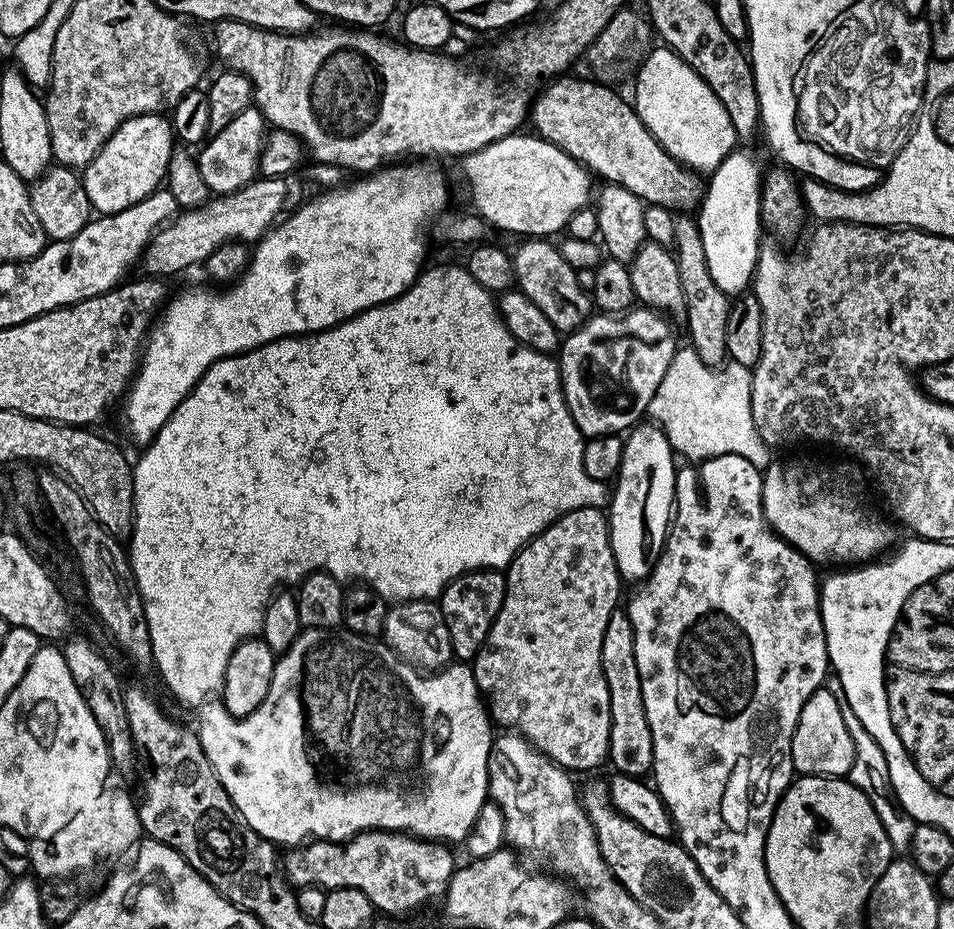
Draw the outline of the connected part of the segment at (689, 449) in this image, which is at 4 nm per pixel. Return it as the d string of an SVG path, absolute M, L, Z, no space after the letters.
M691 346L677 347L674 358L666 370L666 378L658 382L658 390L654 390L654 398L647 410L651 423L664 431L670 442L673 453L689 456L689 461L708 460L711 456L738 454L738 458L746 458L758 469L765 469L773 463L774 456L762 438L756 435L754 418L752 417L752 369L741 364L725 363L713 366L702 362Z

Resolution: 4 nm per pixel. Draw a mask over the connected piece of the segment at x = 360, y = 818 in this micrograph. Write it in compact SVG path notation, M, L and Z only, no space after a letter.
M304 628L299 638L285 652L279 653L268 693L249 716L237 718L228 713L223 703L212 703L205 702L198 708L198 735L202 750L244 823L254 829L261 840L273 845L300 846L309 838L313 841L347 842L373 830L405 833L426 841L464 842L468 839L468 831L474 826L474 818L478 818L478 810L482 810L482 806L489 799L488 755L492 749L494 731L492 732L493 725L490 723L480 688L467 663L453 662L431 674L425 674L421 669L404 663L379 639L334 628Z

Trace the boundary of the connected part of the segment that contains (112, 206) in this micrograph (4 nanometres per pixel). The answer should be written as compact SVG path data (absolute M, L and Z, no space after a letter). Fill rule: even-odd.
M164 114L135 116L114 134L98 150L98 154L82 170L82 179L86 186L86 198L90 198L93 209L105 216L113 216L126 206L142 202L157 188L165 183L167 164L174 149L174 133L169 117Z

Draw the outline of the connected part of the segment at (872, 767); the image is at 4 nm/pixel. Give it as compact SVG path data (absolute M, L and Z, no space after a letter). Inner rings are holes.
M834 674L829 675L826 687L830 690L830 694L834 694L834 698L838 698L838 706L842 710L842 722L846 722L846 730L850 730L850 738L854 742L856 757L852 763L852 769L848 771L847 779L852 781L855 788L862 790L862 794L866 794L866 798L870 798L870 806L874 806L874 814L878 814L893 849L907 849L911 845L917 821L913 820L912 815L896 803L894 789L890 782L890 770L886 766L886 754L882 754L882 746L878 746L878 742L874 742L874 738L868 733L866 726L862 726L862 722L858 722L858 714L854 714L854 710L846 698L846 690L842 690L840 679Z

